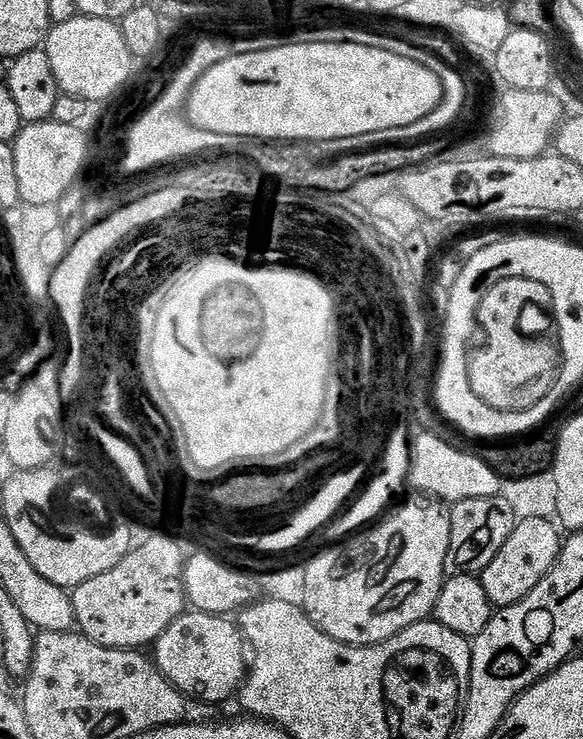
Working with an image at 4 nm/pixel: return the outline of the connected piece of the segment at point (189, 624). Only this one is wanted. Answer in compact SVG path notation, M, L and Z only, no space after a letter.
M188 610L185 611L184 615L179 616L176 621L173 622L169 626L168 629L166 629L163 634L158 637L158 639L155 642L154 645L154 651L156 651L156 656L154 655L154 663L157 668L160 669L160 672L163 674L164 677L166 677L167 680L171 684L173 684L179 692L182 694L186 694L190 698L194 698L195 700L201 700L203 704L211 704L213 706L220 706L220 703L223 702L223 700L228 700L237 695L239 693L245 679L246 679L246 673L249 671L250 664L249 661L246 659L246 641L237 625L235 623L231 624L231 619L222 617L222 616L215 616L214 614L210 614L209 612L198 612L195 610Z

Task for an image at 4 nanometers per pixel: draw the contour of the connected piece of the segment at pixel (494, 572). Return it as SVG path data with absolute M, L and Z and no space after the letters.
M540 516L517 519L510 538L506 538L502 550L498 550L498 554L494 554L494 562L490 562L490 566L486 566L486 570L481 572L478 577L486 590L486 598L490 598L493 609L499 610L526 598L526 594L530 594L530 590L534 590L534 586L538 586L538 582L542 582L542 578L546 578L546 574L550 574L550 570L556 565L556 559L560 557L561 547L561 529L551 519Z

